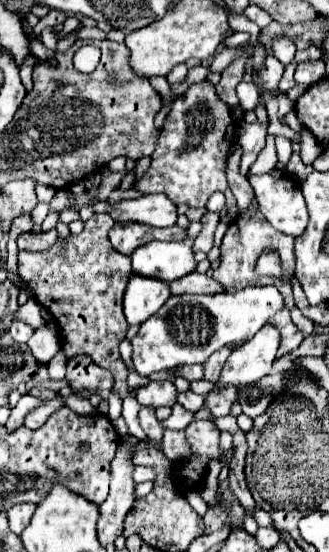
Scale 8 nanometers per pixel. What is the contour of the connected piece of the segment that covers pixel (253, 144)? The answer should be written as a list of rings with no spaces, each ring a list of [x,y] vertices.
[[[260,97],[256,109],[254,109],[258,121],[248,125],[248,123],[238,123],[236,125],[236,135],[238,135],[238,143],[242,145],[242,175],[248,175],[250,165],[254,163],[254,159],[258,157],[258,153],[264,149],[266,143],[266,129],[268,129],[268,115],[266,115],[266,103]]]

